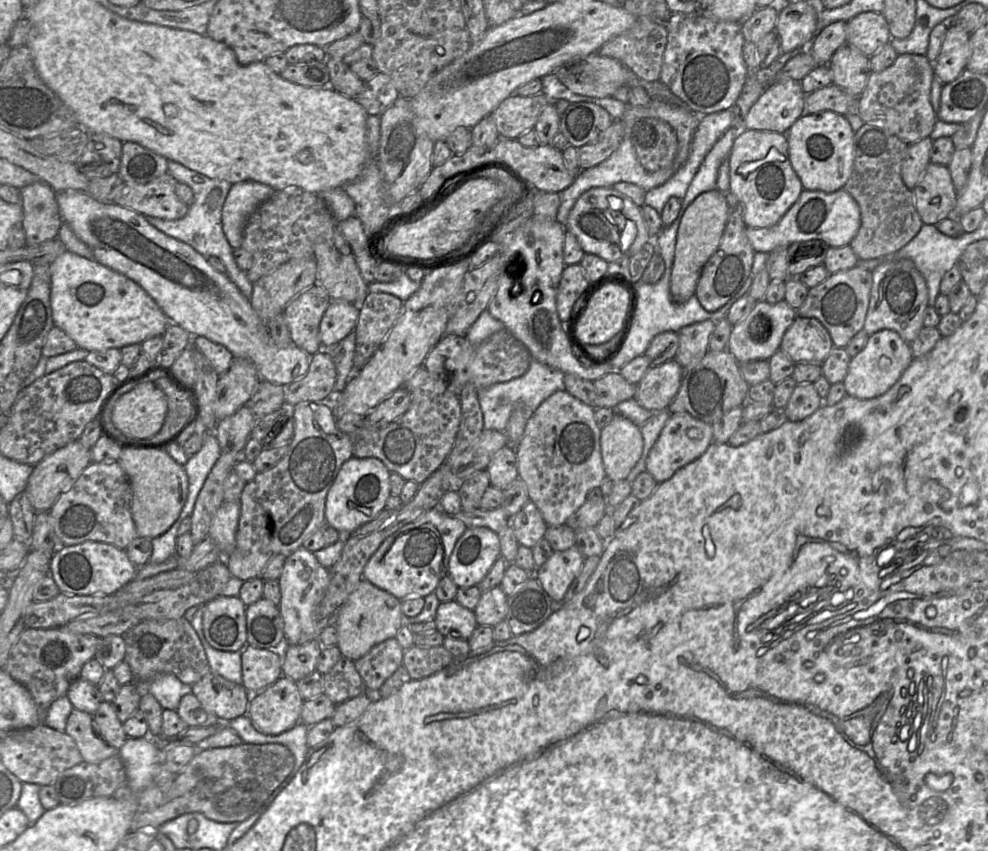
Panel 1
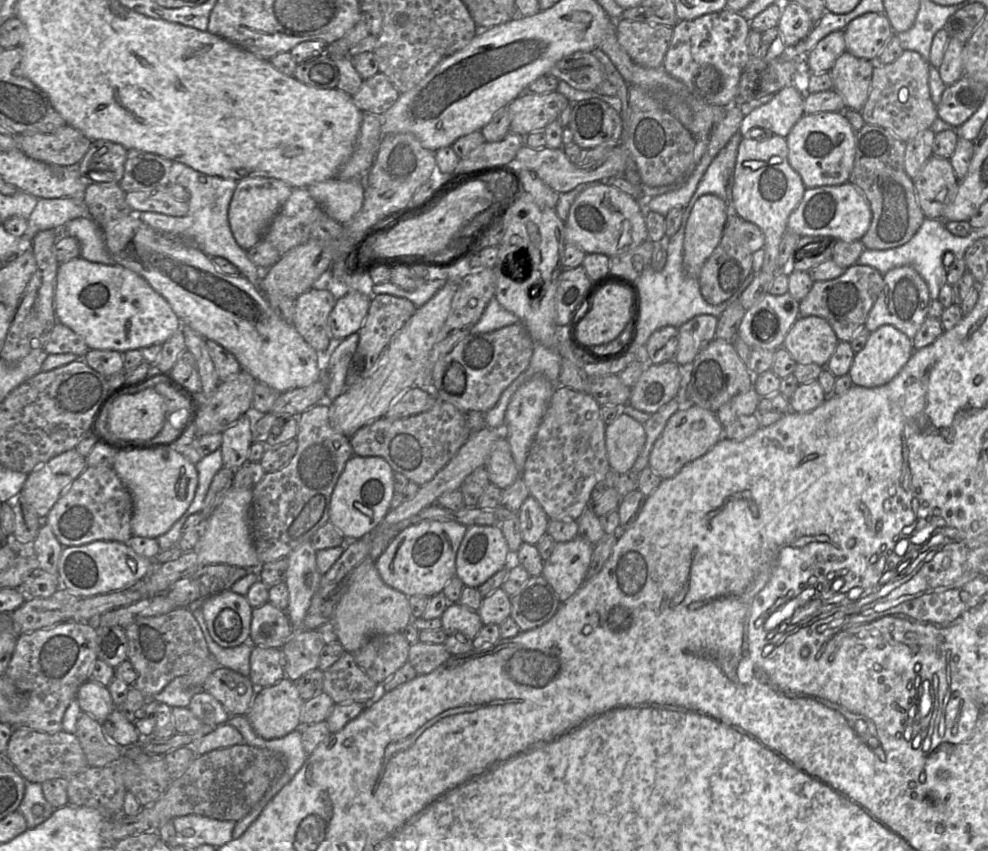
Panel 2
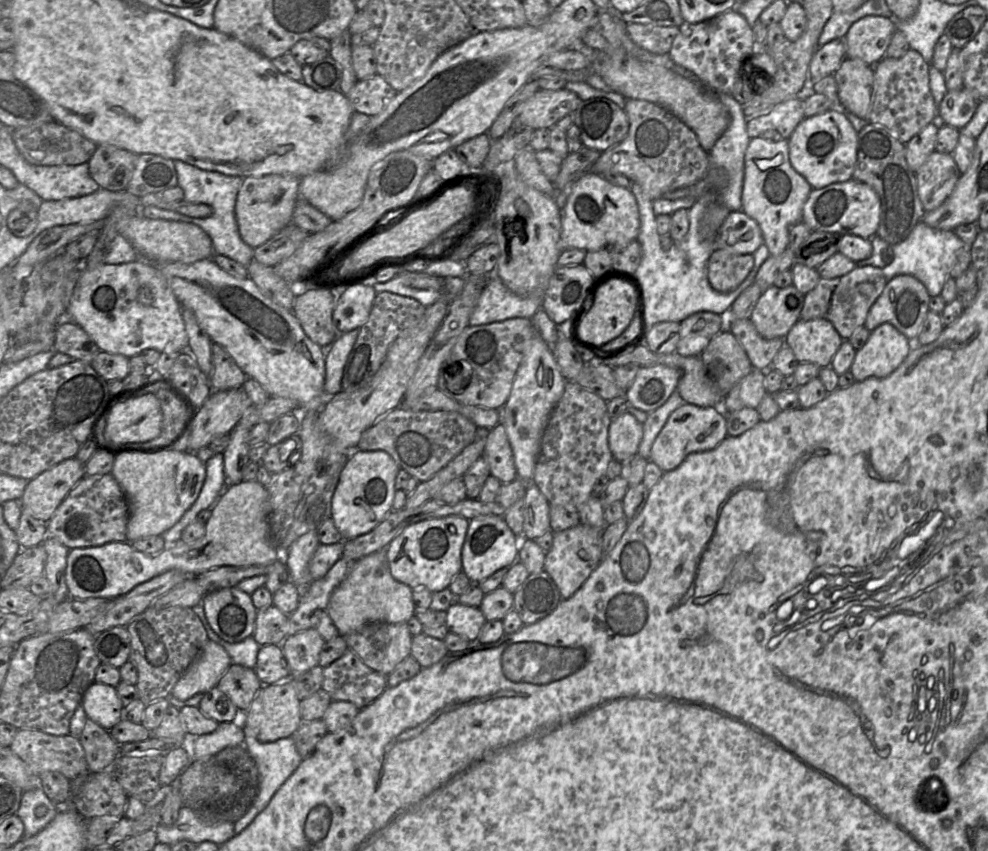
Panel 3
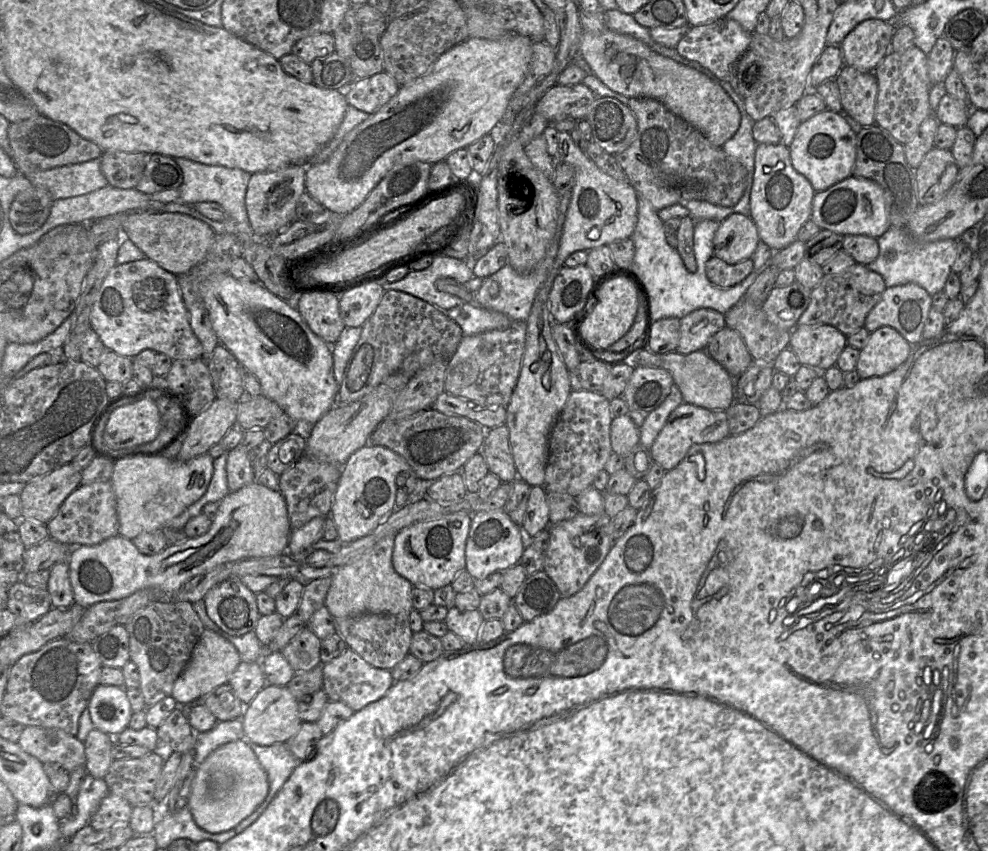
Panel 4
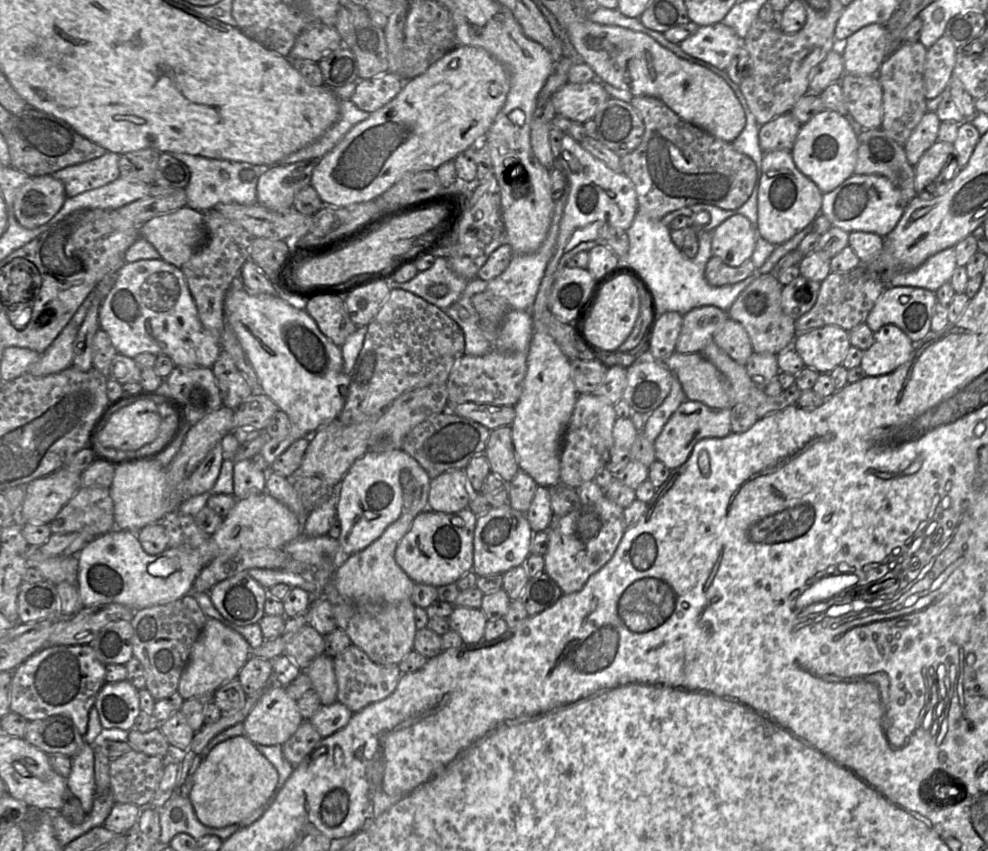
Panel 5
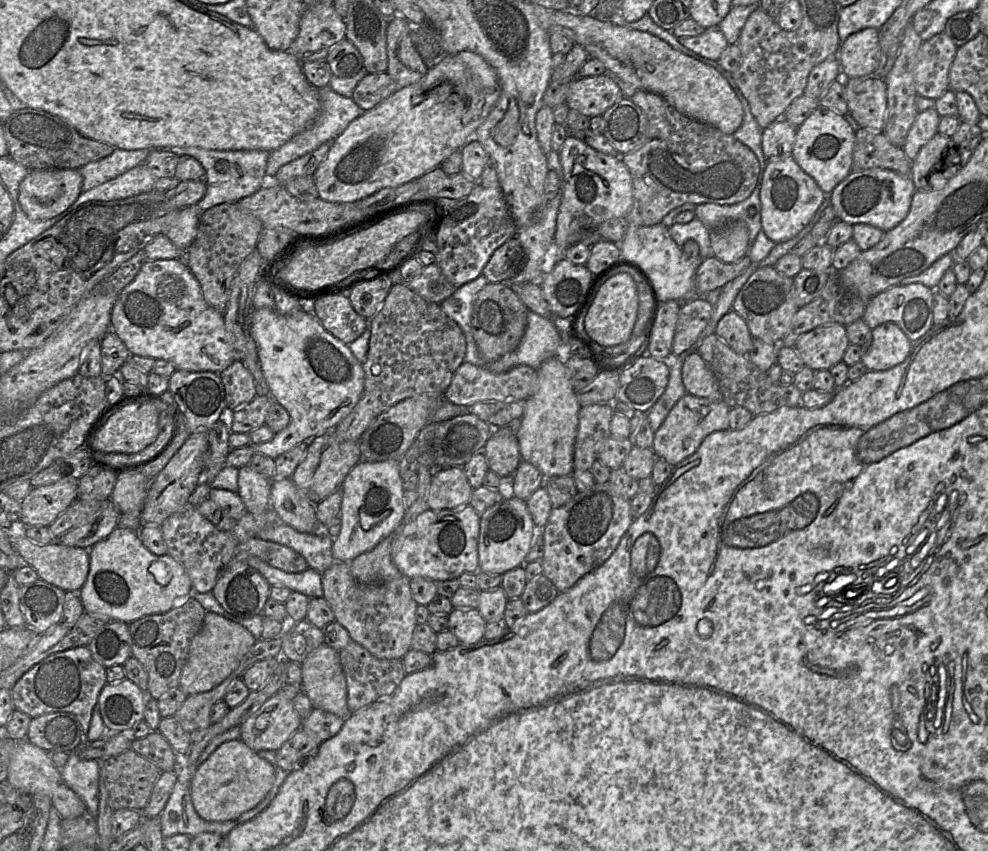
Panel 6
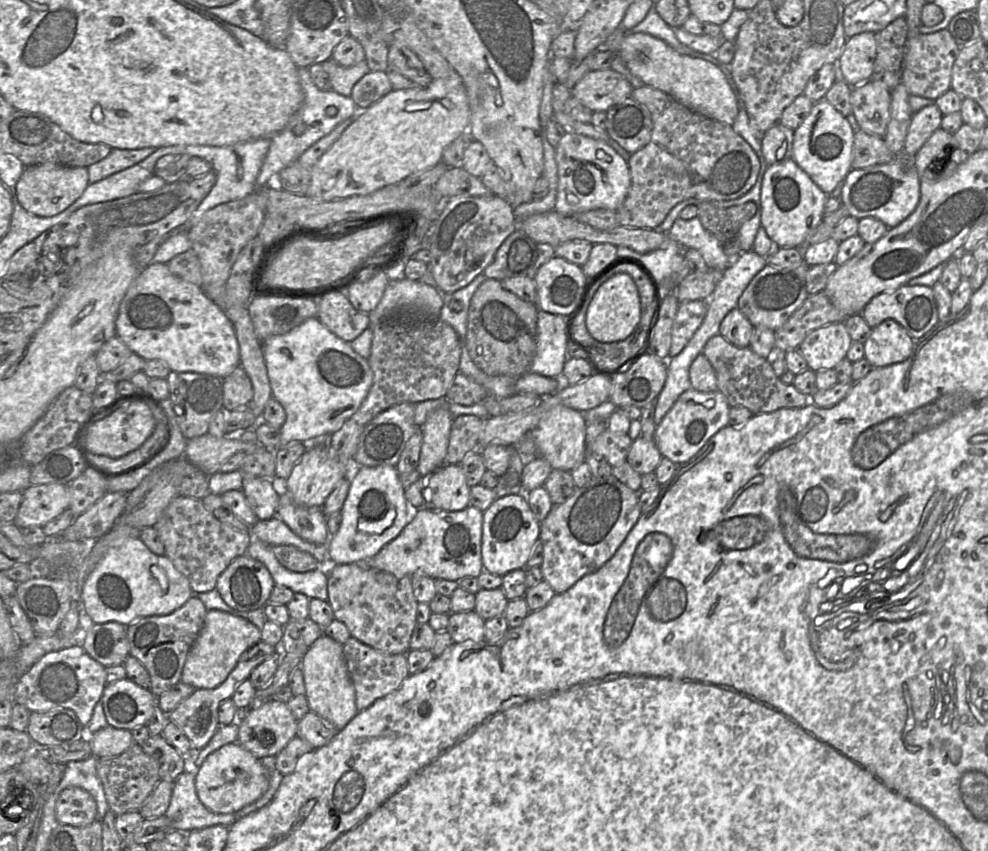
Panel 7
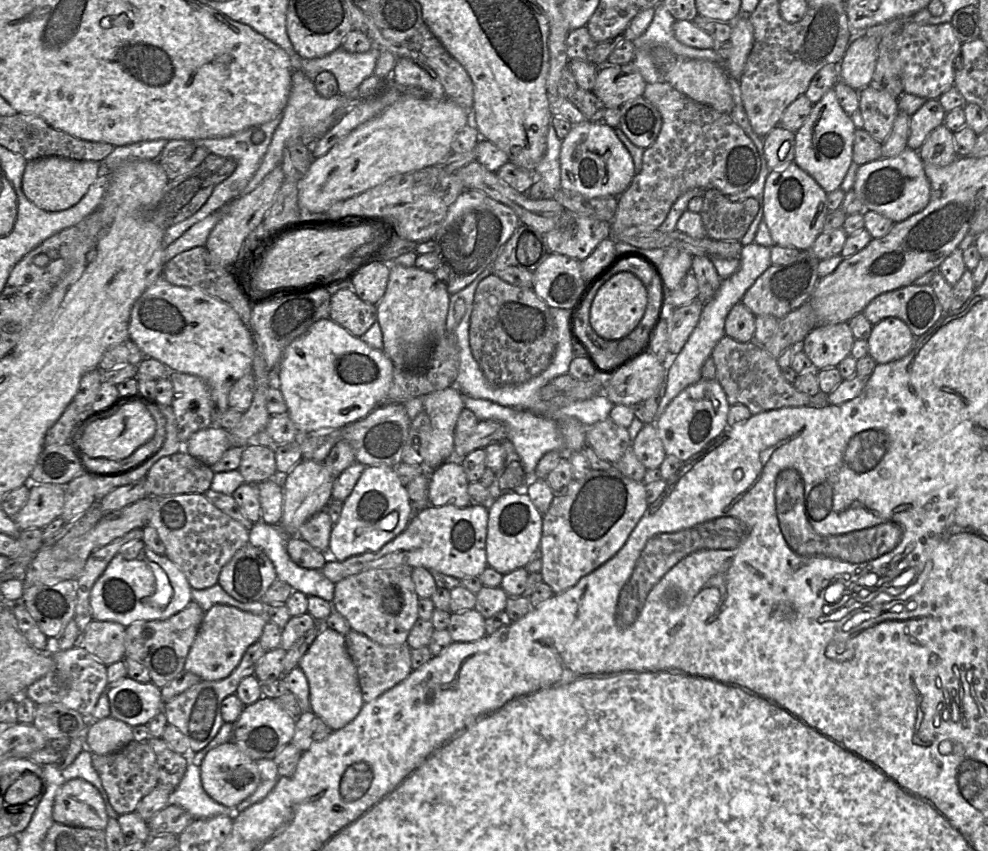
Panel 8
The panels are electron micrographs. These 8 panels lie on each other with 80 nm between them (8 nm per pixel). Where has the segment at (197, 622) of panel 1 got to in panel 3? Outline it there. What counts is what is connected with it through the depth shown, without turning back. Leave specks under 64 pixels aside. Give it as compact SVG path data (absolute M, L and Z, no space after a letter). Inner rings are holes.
M202 602L192 607L192 609L203 623L208 638L221 645L226 650L230 656L232 664L241 665L251 669L255 668L257 662L257 654L261 646L256 642L253 635L238 643L226 642L221 639L211 628L205 616L204 605Z

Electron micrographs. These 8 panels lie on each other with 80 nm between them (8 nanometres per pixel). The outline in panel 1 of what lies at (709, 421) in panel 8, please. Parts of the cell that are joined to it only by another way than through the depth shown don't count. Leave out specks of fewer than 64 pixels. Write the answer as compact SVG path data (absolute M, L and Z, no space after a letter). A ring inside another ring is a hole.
M688 413L671 414L649 451L645 471L651 474L658 484L662 483L670 479L680 468L699 458L712 442L711 424L700 421Z

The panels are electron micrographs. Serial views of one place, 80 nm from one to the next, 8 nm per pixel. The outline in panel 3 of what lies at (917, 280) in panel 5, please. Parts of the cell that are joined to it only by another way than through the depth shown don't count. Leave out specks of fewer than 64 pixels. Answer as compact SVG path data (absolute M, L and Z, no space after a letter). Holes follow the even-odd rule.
M920 221L909 236L901 243L890 245L877 236L871 239L872 254L869 258L856 263L856 267L873 266L881 269L885 279L891 280L897 275L911 275L926 287L930 297L940 295L945 282L950 278L950 270L956 260L957 251L966 244L953 231L938 230ZM891 249L894 253L892 262L888 265L882 260L882 253Z

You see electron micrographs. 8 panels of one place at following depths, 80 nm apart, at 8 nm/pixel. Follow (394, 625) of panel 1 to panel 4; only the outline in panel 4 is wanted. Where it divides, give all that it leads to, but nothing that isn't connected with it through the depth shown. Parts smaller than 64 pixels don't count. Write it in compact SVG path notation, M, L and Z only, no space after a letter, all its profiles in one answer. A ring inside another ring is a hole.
M396 535L382 538L356 560L334 570L325 606L333 618L355 617L366 613L410 613L414 586L393 568L392 552Z

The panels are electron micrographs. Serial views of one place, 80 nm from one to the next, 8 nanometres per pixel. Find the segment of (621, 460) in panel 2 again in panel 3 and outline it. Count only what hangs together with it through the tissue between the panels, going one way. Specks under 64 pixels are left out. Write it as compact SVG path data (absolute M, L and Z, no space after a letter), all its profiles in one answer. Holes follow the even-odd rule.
M627 411L611 420L608 428L608 445L613 459L622 463L638 454L643 437L643 424Z

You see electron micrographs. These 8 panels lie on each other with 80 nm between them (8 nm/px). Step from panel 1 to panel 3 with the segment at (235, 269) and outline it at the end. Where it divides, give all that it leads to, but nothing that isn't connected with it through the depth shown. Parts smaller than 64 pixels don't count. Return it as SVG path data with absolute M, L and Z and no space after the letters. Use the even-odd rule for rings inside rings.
M173 160L173 163L177 173L178 186L184 192L183 199L191 203L209 205L212 208L212 214L205 218L196 218L154 206L141 206L139 214L148 219L160 219L197 225L211 238L214 254L227 256L241 265L248 267L253 259L254 248L248 246L242 240L235 216L237 195L243 184L243 178L239 176L228 176L215 171L202 170L181 160Z

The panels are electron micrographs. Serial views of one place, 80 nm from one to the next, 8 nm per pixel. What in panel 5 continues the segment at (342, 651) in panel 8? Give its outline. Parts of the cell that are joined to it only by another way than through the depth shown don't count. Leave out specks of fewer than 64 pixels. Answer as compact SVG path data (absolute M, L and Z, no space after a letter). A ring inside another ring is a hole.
M321 654L302 671L309 677L312 684L311 690L318 695L321 705L330 705L337 702L333 658Z

